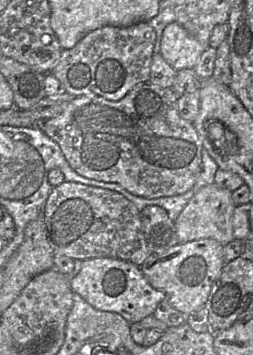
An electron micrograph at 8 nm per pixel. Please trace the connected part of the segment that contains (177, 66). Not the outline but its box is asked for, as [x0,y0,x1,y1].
[160,22,204,72]

